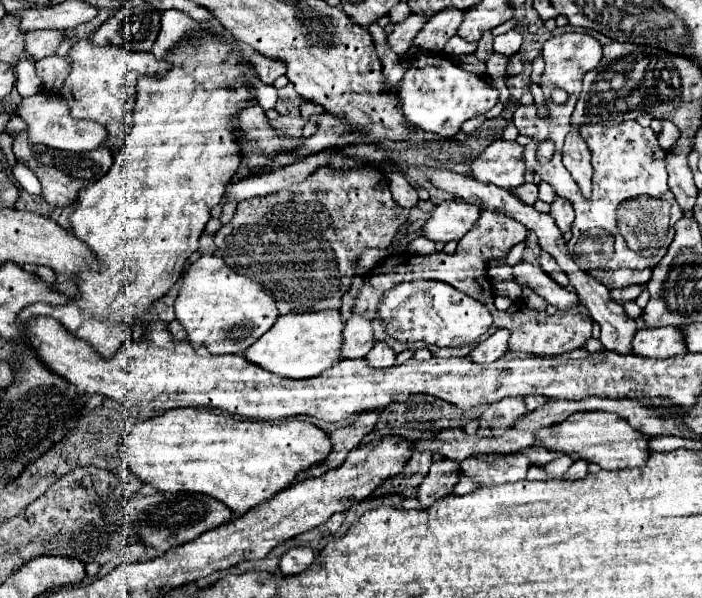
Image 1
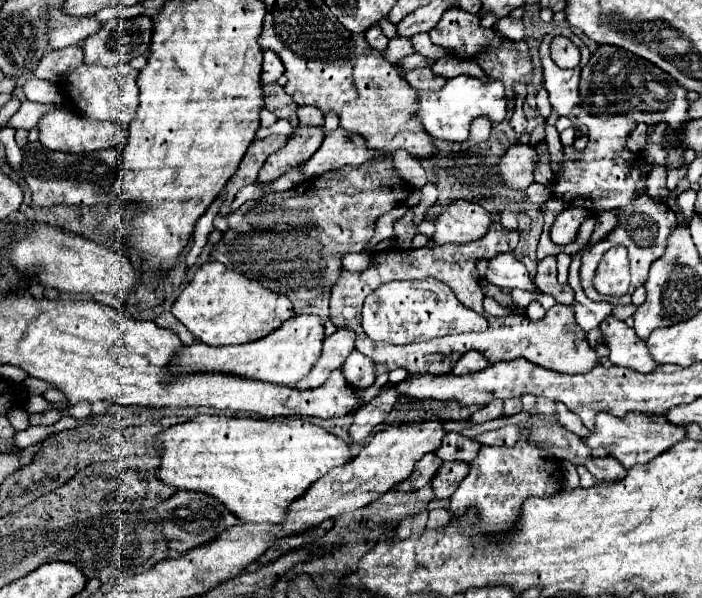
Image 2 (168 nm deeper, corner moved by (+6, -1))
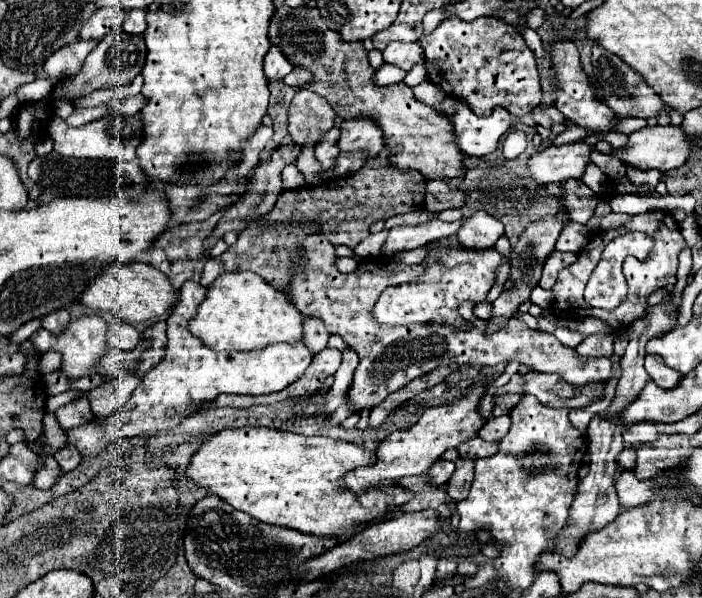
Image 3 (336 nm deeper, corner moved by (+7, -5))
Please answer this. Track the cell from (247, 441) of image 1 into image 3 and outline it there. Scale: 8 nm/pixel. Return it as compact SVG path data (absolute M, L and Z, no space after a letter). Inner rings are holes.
M241 426L209 434L191 456L187 478L263 524L351 538L357 526L387 518L393 506L411 500L411 492L393 482L379 484L361 496L351 494L339 482L345 472L373 462L375 454L365 452L359 444L265 426Z

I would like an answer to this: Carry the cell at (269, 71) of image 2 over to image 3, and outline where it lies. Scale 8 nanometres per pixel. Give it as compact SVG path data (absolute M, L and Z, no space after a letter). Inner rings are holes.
M275 46L267 52L263 68L265 68L267 80L283 80L293 70L293 66L287 62L287 58L283 58L279 48L275 48Z

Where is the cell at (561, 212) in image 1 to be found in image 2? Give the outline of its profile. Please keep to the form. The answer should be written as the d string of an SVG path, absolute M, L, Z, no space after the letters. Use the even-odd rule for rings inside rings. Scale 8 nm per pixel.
M566 208L552 224L550 238L554 244L570 244L576 240L580 224L592 214L584 214L584 208Z

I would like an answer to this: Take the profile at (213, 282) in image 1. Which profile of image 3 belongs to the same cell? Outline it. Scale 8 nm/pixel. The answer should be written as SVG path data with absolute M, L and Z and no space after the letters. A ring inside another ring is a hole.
M223 272L211 286L207 286L207 296L199 304L197 314L189 320L189 332L195 334L211 350L255 350L277 342L297 342L303 338L301 312L289 302L289 298L275 290L269 282L253 272Z

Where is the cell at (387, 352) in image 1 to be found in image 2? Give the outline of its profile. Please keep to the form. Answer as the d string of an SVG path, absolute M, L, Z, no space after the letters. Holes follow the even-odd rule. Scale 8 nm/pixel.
M352 350L350 356L342 364L344 378L348 386L356 386L356 390L366 390L374 384L374 364L368 360L368 356L360 354L358 350Z

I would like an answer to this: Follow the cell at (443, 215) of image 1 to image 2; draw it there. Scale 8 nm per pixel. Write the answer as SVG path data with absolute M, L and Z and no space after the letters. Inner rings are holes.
M458 200L436 218L436 244L466 244L474 238L482 238L488 232L488 226L492 224L490 214L474 202Z

